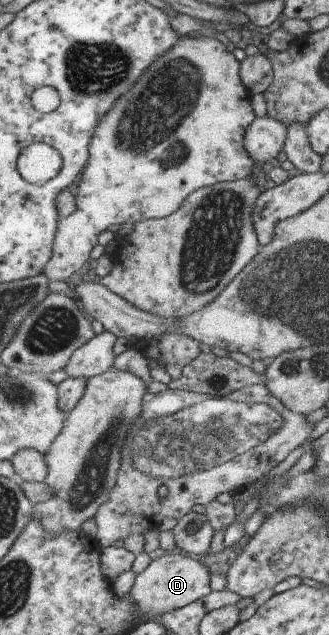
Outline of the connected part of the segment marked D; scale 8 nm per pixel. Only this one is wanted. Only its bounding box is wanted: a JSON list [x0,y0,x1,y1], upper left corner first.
[133,551,211,618]

